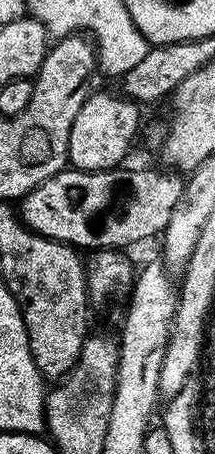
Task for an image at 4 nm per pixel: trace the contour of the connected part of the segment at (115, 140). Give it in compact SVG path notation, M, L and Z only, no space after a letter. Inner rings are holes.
M100 91L97 95L89 94L74 125L70 129L68 162L77 171L111 171L119 168L132 147L132 138L140 127L141 108L123 94L111 95Z

